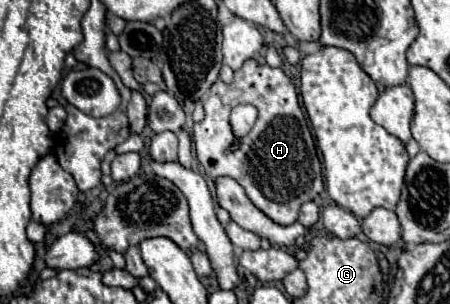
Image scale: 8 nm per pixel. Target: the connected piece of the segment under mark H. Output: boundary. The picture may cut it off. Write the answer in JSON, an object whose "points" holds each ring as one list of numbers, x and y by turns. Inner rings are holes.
{"points":[[248,60,234,72,232,84,218,80,212,84,204,110,204,120,194,124,194,144,198,162,202,164,206,176,212,180,218,176,234,178,246,190,250,202,270,220,282,226,294,224,298,220,300,206,316,200,324,188,324,182,316,146,308,130,306,116,300,110,292,80,282,72,282,68,270,68,268,64,260,66,256,60],[238,104,256,106,258,120,250,134,242,138,240,148,236,152,228,152,228,146,232,144,228,116]]}

